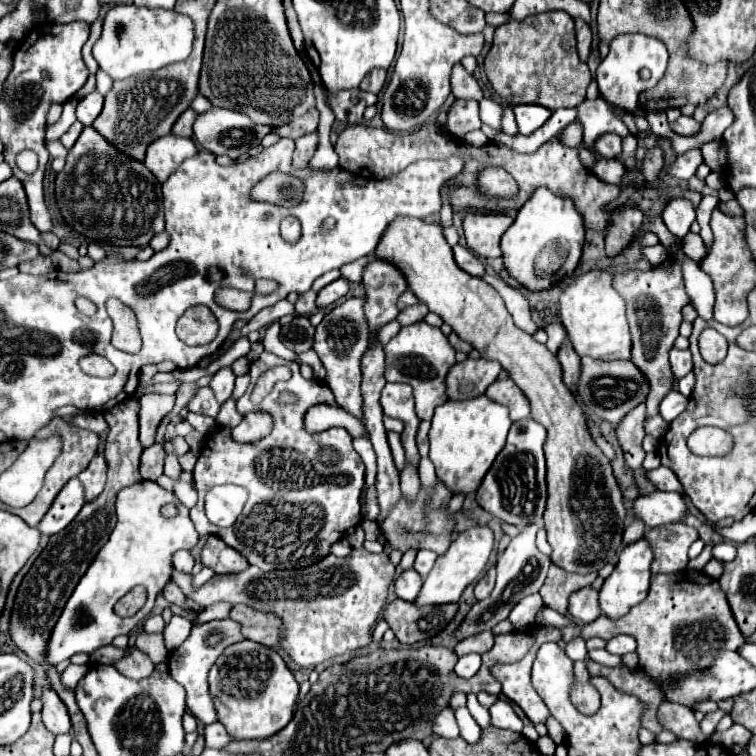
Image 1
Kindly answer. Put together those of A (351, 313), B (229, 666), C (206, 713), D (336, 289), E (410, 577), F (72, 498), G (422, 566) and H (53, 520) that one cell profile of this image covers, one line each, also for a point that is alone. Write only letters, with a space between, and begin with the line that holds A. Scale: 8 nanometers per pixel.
A
B
C
D
E
F H
G

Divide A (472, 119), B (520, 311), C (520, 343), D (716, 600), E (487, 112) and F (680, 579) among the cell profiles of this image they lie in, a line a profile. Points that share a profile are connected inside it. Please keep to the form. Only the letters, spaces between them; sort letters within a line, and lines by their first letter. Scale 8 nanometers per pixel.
A
B
C
D F
E

